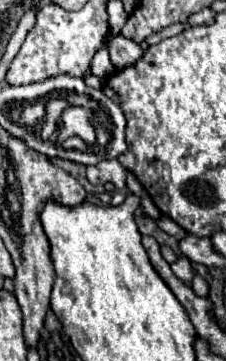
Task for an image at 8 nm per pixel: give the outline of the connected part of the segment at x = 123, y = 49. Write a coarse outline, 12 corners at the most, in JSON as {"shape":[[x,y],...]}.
{"shape":[[122,34],[110,40],[110,62],[122,70],[142,58],[142,48]]}

